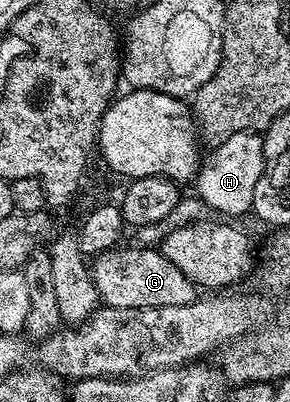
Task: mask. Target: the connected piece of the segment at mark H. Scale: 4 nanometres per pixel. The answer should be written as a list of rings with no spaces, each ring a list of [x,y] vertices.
[[[238,133],[237,135],[229,135],[229,139],[220,141],[218,145],[210,150],[211,154],[206,154],[205,160],[200,164],[198,174],[193,182],[194,188],[197,187],[197,196],[203,201],[208,210],[216,209],[227,219],[237,219],[242,213],[250,214],[252,212],[251,204],[253,203],[253,195],[257,191],[257,179],[261,179],[263,174],[263,139],[257,133]]]

